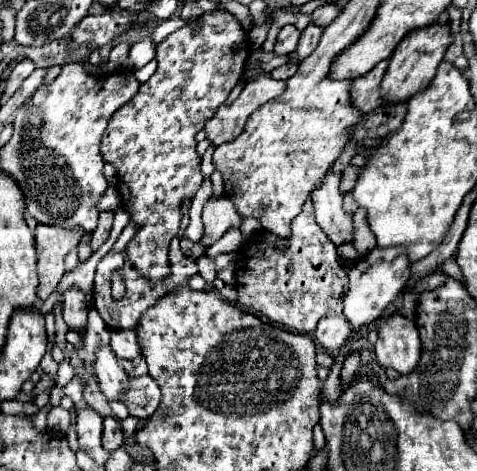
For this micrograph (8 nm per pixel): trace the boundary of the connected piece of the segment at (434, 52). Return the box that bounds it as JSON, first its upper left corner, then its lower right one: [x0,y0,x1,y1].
[382,25,452,103]

